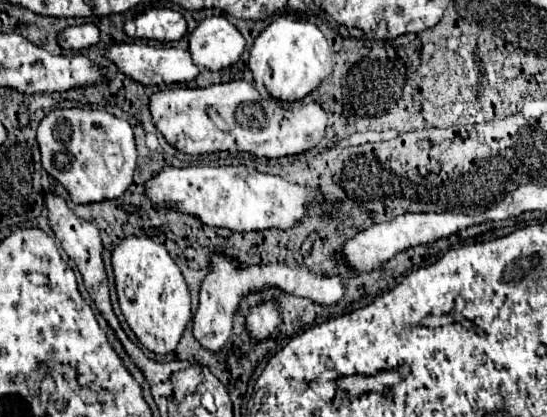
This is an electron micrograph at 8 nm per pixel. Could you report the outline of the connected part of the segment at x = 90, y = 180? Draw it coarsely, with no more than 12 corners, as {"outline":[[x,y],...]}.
{"outline":[[99,109],[41,119],[43,169],[73,203],[117,199],[137,151]]}

